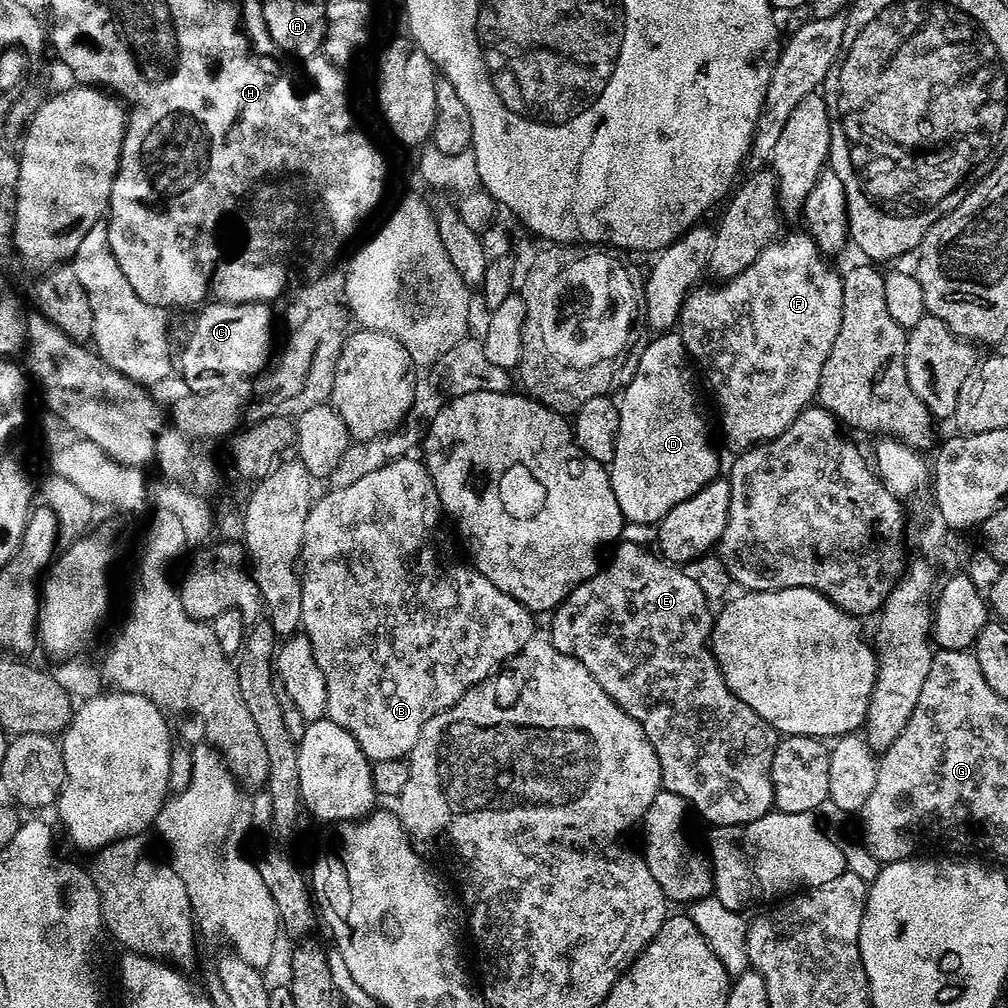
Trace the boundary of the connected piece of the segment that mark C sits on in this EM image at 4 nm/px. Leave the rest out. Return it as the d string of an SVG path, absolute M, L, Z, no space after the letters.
M213 299L199 309L196 325L180 352L178 375L193 392L209 392L230 380L247 380L264 371L272 348L272 312L267 303L235 304Z

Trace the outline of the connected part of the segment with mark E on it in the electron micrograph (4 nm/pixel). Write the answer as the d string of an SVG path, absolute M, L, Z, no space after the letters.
M617 543L612 561L607 561L551 613L550 642L562 654L582 662L594 674L598 686L642 726L654 754L658 754L667 791L688 801L695 811L704 812L709 825L754 822L774 808L770 766L778 734L726 684L711 646L714 608L694 582L691 571L669 564L640 544L624 543Z

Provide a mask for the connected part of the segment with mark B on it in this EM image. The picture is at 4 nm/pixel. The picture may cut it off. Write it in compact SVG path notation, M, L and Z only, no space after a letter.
M405 458L395 460L386 466L382 466L378 470L374 470L374 474L366 474L362 478L358 478L358 482L350 482L341 488L332 488L324 497L317 499L306 518L306 530L302 530L302 550L300 551L300 559L298 571L300 573L300 585L302 586L302 625L303 635L307 636L310 646L314 650L314 658L318 662L318 670L322 670L322 674L326 678L326 700L328 702L327 719L333 720L338 726L342 726L342 730L346 730L353 738L354 742L358 742L358 746L367 754L369 761L377 760L404 760L414 750L420 735L424 733L424 727L428 725L433 718L439 716L441 712L445 712L447 708L453 708L458 701L465 696L477 684L483 684L485 680L496 675L501 668L507 665L508 661L514 659L520 652L524 651L529 644L533 643L536 632L536 624L533 613L527 608L522 607L517 600L510 598L510 594L502 594L502 590L498 590L498 586L494 586L494 582L490 582L490 578L486 578L471 563L463 564L460 560L455 560L452 556L436 556L436 552L432 548L424 548L436 536L436 531L440 528L440 519L445 519L446 513L444 507L440 504L438 498L438 490L434 486L434 482L430 478L428 468L419 459Z

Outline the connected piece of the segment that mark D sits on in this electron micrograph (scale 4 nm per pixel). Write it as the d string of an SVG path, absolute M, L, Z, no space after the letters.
M670 330L660 336L662 337L641 354L640 369L628 384L626 423L616 443L616 456L610 465L612 489L629 525L659 525L670 514L670 510L696 496L717 479L719 472L716 471L720 468L708 420L700 409L699 398L696 397L696 380L692 377L694 364L689 357L688 348L679 331Z

